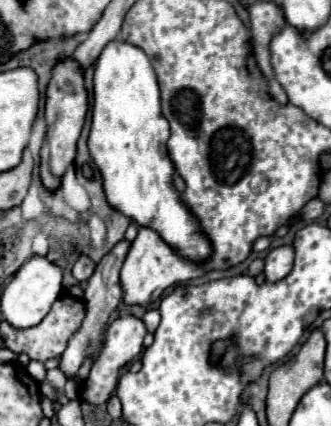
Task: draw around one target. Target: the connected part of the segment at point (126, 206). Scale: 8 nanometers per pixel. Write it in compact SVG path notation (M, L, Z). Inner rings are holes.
M110 41L94 69L94 107L88 137L88 149L102 173L108 203L138 225L158 231L186 259L204 261L212 247L196 217L172 187L174 163L166 149L168 137L170 125L160 111L160 91L150 59L136 45Z

